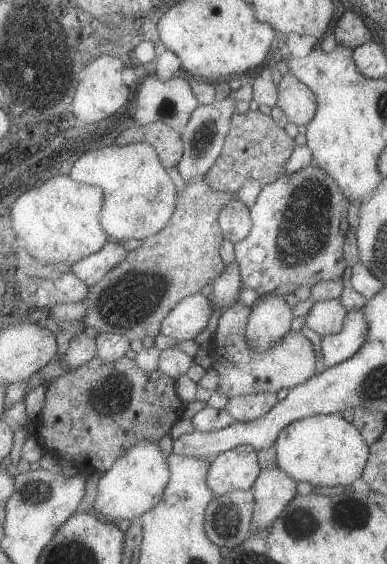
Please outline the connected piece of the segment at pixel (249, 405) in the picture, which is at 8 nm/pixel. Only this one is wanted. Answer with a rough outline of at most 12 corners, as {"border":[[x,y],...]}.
{"border":[[275,392],[232,397],[226,408],[239,422],[271,413]]}

